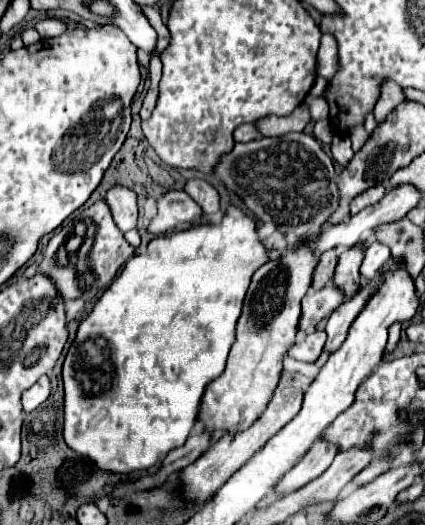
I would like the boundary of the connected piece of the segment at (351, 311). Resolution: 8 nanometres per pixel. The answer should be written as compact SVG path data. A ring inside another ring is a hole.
M369 281L355 297L341 303L341 307L331 313L331 317L327 321L327 329L325 329L327 343L325 343L323 353L335 353L341 347L341 343L347 337L349 325L353 323L353 317L357 317L357 313L361 311L361 305L365 305L365 297L369 297L369 285L373 285L373 281Z

